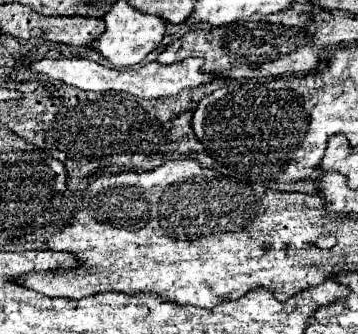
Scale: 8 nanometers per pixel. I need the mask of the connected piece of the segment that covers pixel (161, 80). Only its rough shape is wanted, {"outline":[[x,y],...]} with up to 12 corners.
{"outline":[[89,59],[29,67],[83,91],[163,99],[215,79],[203,59],[107,69]]}

